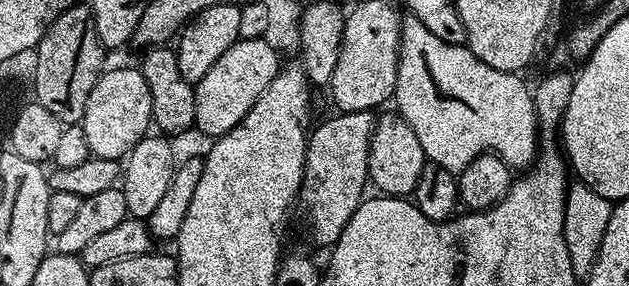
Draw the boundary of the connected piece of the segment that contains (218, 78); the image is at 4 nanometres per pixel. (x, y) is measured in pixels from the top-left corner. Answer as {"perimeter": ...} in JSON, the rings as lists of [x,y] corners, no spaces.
{"perimeter":[[[266,37],[261,39],[239,38],[237,43],[233,43],[227,49],[224,57],[220,57],[220,61],[212,65],[212,69],[204,73],[201,81],[193,84],[194,100],[196,101],[194,121],[197,130],[202,130],[204,134],[210,135],[209,137],[228,133],[236,125],[240,125],[248,109],[252,109],[252,105],[260,101],[260,93],[264,93],[264,89],[272,85],[272,77],[276,77],[280,69],[278,51],[269,42],[271,40]]]}

